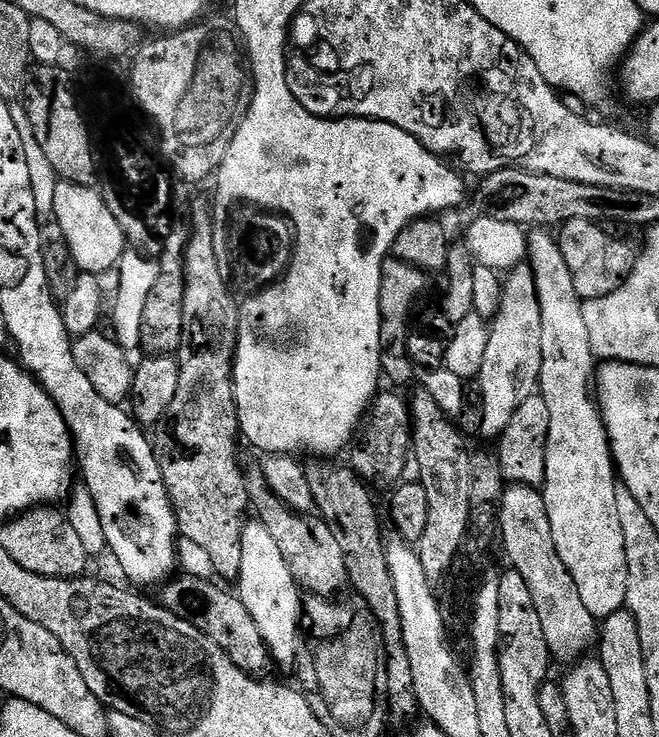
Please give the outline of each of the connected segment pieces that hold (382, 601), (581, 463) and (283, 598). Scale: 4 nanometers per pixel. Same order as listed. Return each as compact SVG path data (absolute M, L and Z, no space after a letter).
M312 462L304 469L306 482L310 482L310 494L314 494L315 511L326 526L330 526L330 534L334 534L338 547L342 549L342 558L346 558L346 574L351 591L356 591L359 599L372 611L372 617L378 625L378 635L382 641L382 656L386 661L386 704L396 716L417 715L416 691L414 690L414 674L410 670L410 658L406 654L404 635L402 634L402 618L398 610L398 598L394 594L394 582L388 569L388 553L385 537L380 537L380 520L376 517L376 506L368 493L369 485L355 471L339 468L336 462Z
M532 230L526 236L527 255L526 260L534 274L534 282L538 290L538 302L542 306L542 370L540 371L539 395L544 397L546 410L550 410L550 430L548 431L548 441L546 442L546 466L544 467L544 482L542 485L542 495L546 514L550 518L550 530L554 538L554 546L558 558L566 566L566 570L572 575L572 581L576 584L578 594L582 598L582 606L590 610L590 614L597 618L603 618L621 611L625 607L626 586L628 585L628 567L626 566L626 550L624 549L624 539L622 538L622 522L618 522L618 498L616 489L618 487L618 473L614 467L612 458L612 446L608 442L608 431L604 429L604 420L600 416L599 407L590 395L590 385L594 380L594 357L590 346L590 333L586 331L586 318L584 317L584 306L579 296L574 290L574 278L570 274L570 266L566 266L566 258L562 258L562 250L557 237L548 230Z
M252 518L245 523L240 539L242 558L238 595L246 606L250 618L254 618L256 632L262 634L273 663L282 668L292 669L297 665L300 654L299 627L302 615L302 589L297 584L294 574L290 574L290 566L286 566L286 558L282 558L282 550L274 543L274 537L259 519Z

